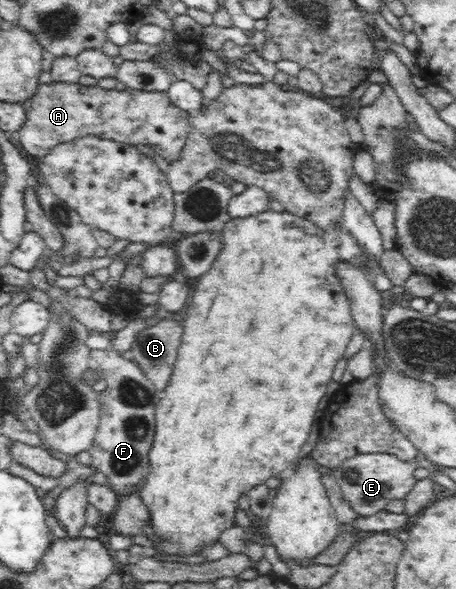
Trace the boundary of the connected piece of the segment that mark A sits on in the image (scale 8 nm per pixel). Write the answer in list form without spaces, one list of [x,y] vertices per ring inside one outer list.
[[[52,82],[40,84],[32,97],[21,104],[25,110],[26,121],[18,131],[19,141],[23,149],[36,158],[48,155],[56,145],[72,143],[82,137],[92,135],[126,145],[146,145],[154,149],[154,153],[160,155],[162,161],[171,165],[182,159],[182,151],[190,141],[190,133],[194,131],[194,126],[192,126],[194,112],[184,110],[178,104],[174,104],[167,91],[151,92],[132,88],[118,91],[118,89],[103,89],[98,84],[95,87],[85,87],[79,83]]]

